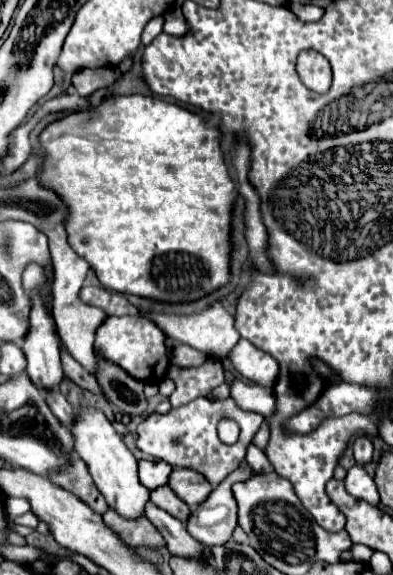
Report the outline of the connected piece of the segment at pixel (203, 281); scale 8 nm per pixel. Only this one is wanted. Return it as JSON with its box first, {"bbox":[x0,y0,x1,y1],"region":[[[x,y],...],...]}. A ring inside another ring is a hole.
{"bbox":[37,96,235,302],"region":[[[147,96],[103,98],[101,104],[91,110],[71,112],[45,126],[45,130],[39,134],[39,146],[43,148],[45,156],[43,156],[43,168],[37,172],[37,180],[45,188],[53,188],[53,192],[63,200],[63,204],[67,204],[65,228],[67,228],[69,244],[83,260],[89,262],[91,270],[95,272],[95,276],[105,288],[143,296],[143,298],[185,302],[185,300],[197,300],[229,282],[229,252],[231,252],[229,232],[231,232],[231,206],[235,200],[235,192],[223,160],[219,136],[221,136],[219,130],[209,128],[201,116],[191,114],[189,110],[179,108],[175,104],[153,100]]]}

